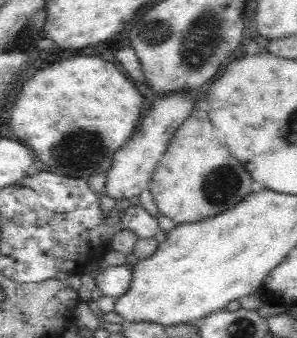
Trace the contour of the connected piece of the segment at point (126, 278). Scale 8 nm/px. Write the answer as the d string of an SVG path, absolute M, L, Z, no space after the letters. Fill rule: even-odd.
M124 263L118 266L101 266L94 281L102 296L122 297L132 281L133 266Z

